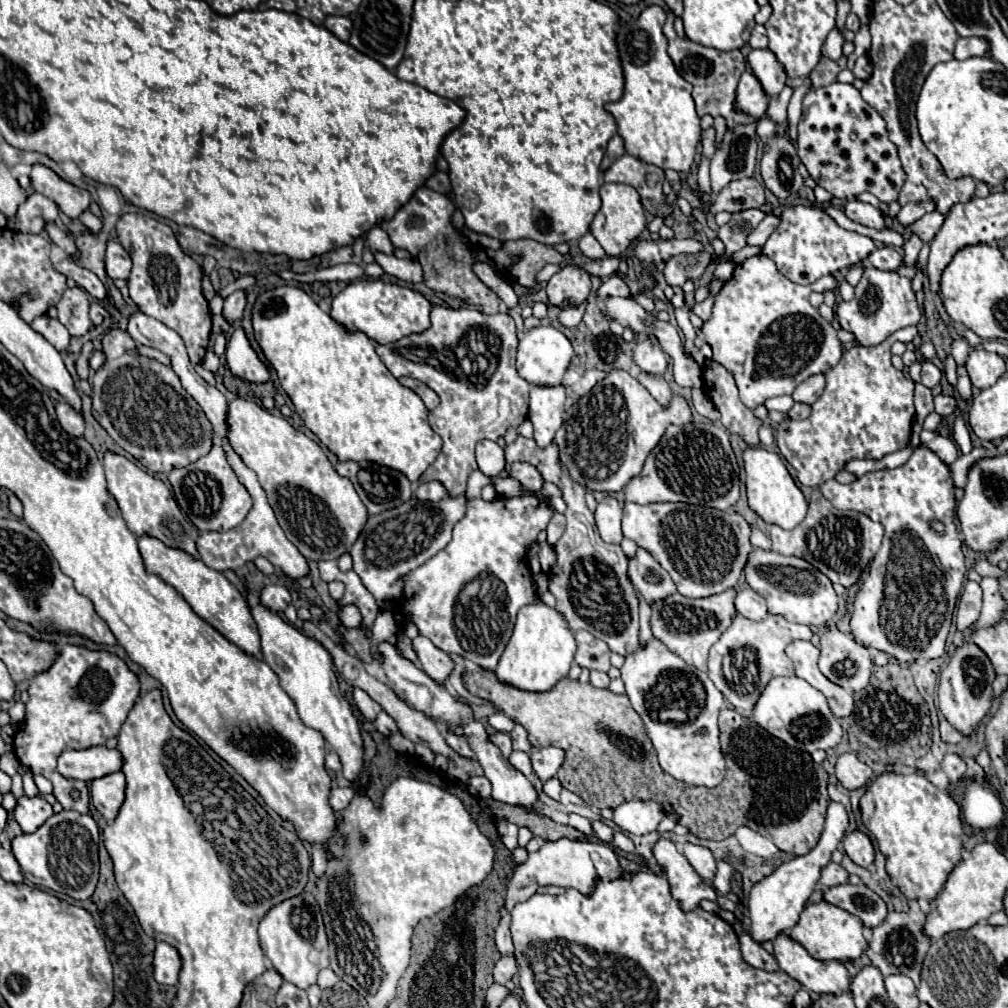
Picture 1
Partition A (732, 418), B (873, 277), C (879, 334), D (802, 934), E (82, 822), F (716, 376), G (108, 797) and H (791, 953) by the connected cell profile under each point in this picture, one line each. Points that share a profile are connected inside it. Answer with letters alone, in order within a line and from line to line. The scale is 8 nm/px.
A F
B C
D
E
G
H

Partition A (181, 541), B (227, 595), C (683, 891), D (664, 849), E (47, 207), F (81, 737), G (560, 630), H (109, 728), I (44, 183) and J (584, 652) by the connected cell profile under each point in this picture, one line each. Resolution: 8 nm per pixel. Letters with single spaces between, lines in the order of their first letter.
A
B
C D
E
F H
G
I
J

